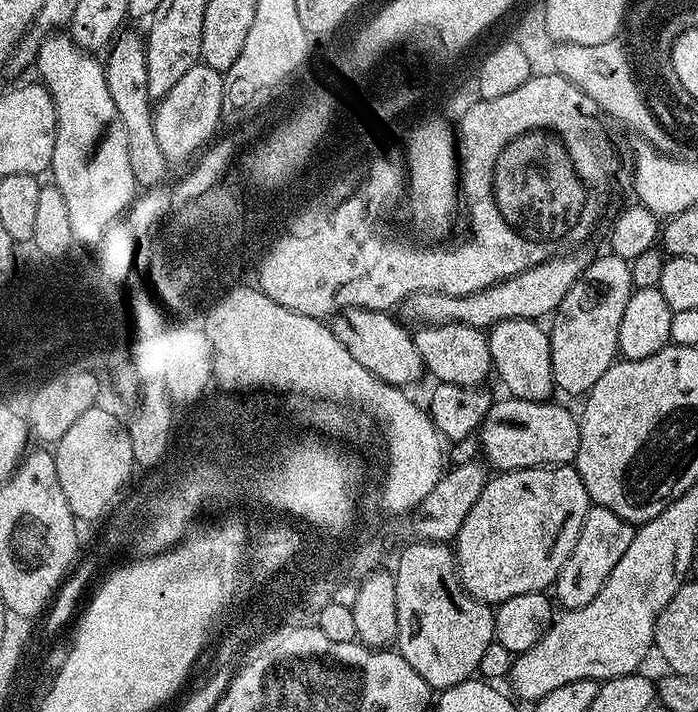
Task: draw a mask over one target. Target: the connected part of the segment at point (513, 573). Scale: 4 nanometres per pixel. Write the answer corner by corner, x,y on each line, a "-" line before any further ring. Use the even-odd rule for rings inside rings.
575,467
523,468
493,475
484,485
482,494
478,494
478,502
470,506
470,514
466,514
466,522
462,522
462,530
458,530
454,541
460,585
475,600
483,600
489,606
498,606
518,594
551,589
578,542
589,507
586,486
582,486
582,478

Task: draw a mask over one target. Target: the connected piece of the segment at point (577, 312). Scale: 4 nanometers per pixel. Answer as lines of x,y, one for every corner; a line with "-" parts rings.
611,254
593,259
584,273
577,278
574,286
570,286
570,294
562,298
556,308
550,323
552,328
548,332
550,338
550,366
554,374
554,385
568,396
583,397
606,374
606,370
618,359
618,326
622,326
622,313
626,310
626,302
630,302
634,289
630,278
630,263

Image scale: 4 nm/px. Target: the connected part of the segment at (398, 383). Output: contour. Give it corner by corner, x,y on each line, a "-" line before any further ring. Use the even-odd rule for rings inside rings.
349,308
347,312
341,312
335,317
330,327
338,342
350,350
351,356
382,382
393,384
395,388
407,389
408,384
414,383
420,375
425,375
426,369
418,354
413,333
395,315
365,308

